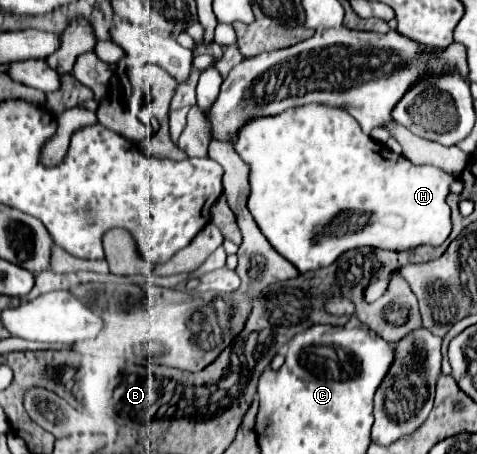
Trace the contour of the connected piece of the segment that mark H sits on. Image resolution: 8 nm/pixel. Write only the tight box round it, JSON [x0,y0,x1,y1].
[233,104,459,272]

